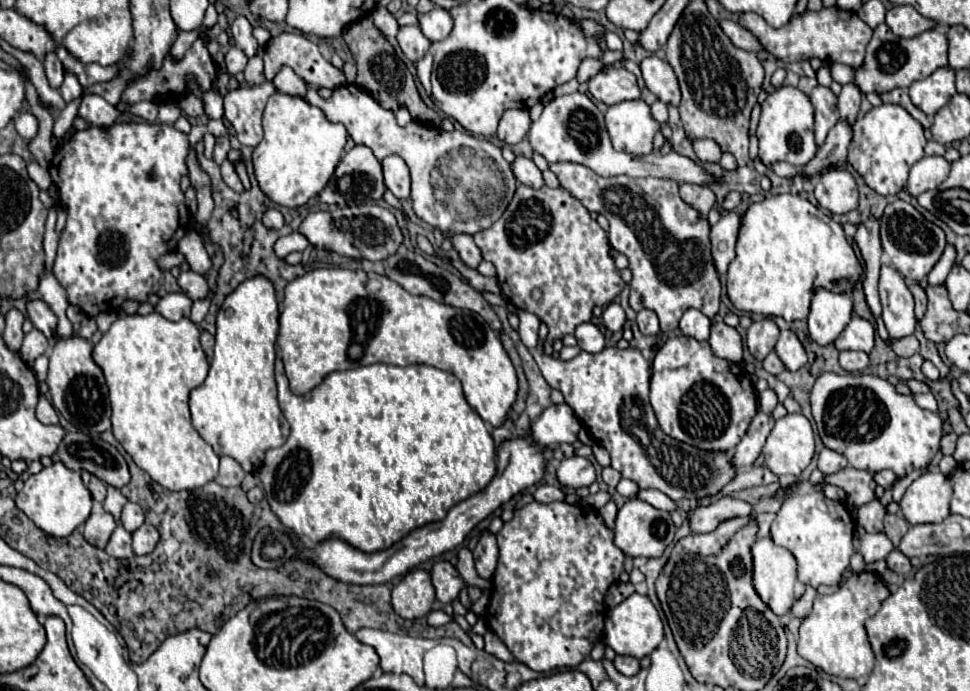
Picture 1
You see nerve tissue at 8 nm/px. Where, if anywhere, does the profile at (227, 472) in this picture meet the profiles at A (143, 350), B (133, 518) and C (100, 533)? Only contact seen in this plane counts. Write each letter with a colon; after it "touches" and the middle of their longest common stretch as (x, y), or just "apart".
A: touches (218, 468)
B: apart
C: apart

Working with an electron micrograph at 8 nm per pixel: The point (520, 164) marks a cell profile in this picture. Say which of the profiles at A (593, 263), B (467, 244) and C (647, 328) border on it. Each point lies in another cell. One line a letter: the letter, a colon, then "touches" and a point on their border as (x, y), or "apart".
A: touches (530, 186)
B: apart
C: apart

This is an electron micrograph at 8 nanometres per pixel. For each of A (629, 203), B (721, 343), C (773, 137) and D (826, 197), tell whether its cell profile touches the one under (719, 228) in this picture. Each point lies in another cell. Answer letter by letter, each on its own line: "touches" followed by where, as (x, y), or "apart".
A: touches (711, 251)
B: apart
C: apart
D: apart

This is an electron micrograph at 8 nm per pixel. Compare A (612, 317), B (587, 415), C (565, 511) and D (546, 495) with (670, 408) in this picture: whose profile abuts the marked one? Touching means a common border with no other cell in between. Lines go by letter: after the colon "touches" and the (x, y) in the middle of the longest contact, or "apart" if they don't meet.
A: apart
B: touches (668, 434)
C: apart
D: apart

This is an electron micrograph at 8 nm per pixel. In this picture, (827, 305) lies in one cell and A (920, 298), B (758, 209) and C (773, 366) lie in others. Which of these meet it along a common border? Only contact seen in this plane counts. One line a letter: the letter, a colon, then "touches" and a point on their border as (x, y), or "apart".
A: apart
B: touches (827, 291)
C: apart

